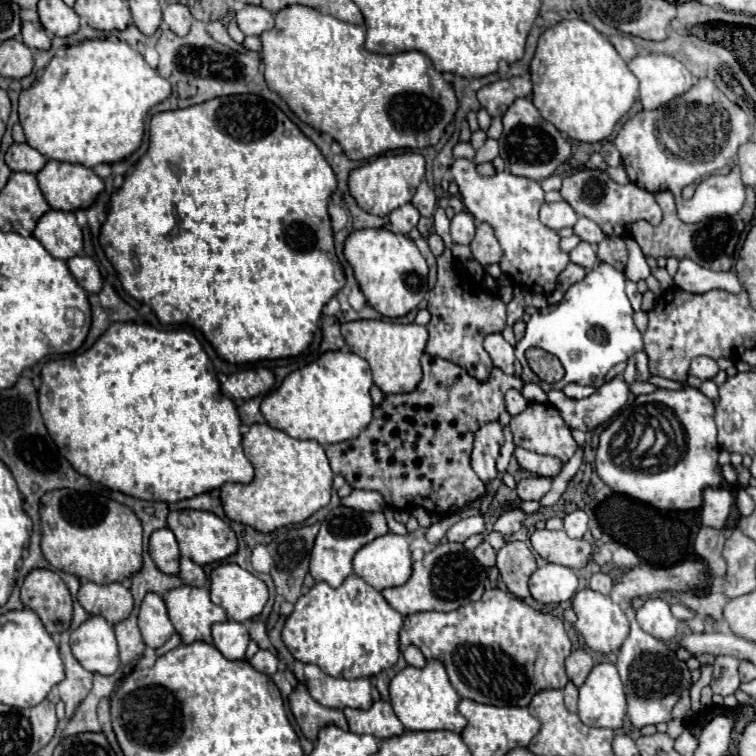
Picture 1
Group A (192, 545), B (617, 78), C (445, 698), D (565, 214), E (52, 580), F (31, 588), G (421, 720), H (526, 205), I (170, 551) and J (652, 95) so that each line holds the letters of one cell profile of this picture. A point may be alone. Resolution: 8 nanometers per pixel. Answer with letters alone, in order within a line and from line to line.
A
B
C G
D
E F
H
I
J

